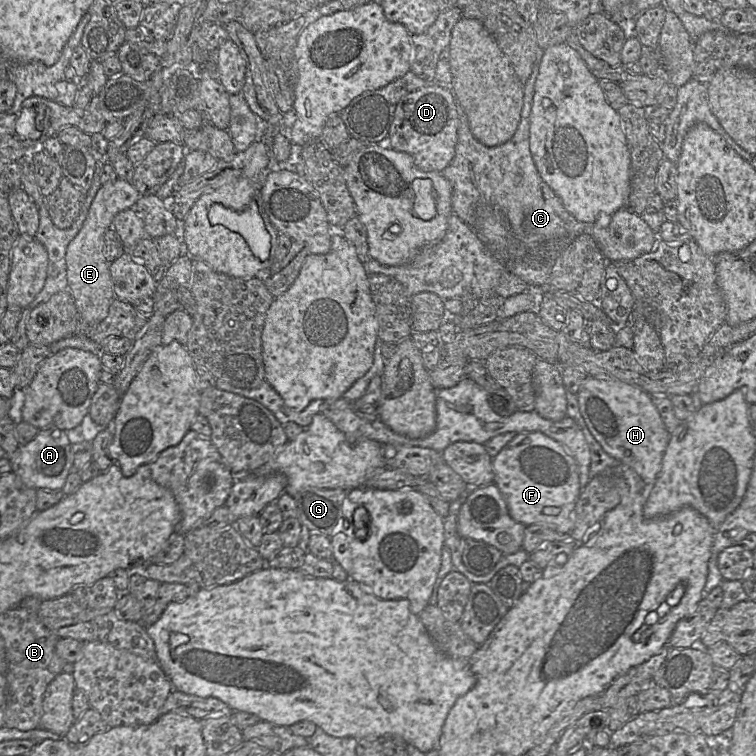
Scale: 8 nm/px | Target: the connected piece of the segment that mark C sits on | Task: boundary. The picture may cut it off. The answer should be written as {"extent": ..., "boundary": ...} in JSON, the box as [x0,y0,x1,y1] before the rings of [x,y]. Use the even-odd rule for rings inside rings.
{"extent":[441,49,590,288],"boundary":[[[543,49],[537,50],[532,74],[523,88],[523,105],[519,124],[512,138],[504,144],[496,147],[481,144],[473,136],[463,108],[456,102],[459,124],[455,155],[441,172],[451,185],[453,213],[472,229],[482,208],[497,208],[504,214],[515,237],[532,254],[535,254],[532,264],[512,264],[506,269],[531,288],[547,288],[551,263],[555,257],[572,239],[582,233],[590,232],[589,225],[575,219],[560,198],[542,180],[530,153],[530,114],[535,81],[543,52]]]}

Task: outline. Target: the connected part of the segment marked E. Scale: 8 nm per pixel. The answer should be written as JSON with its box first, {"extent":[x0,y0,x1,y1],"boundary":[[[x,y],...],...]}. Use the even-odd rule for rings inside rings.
{"extent":[67,178,140,325],"boundary":[[[119,178],[102,185],[91,203],[83,226],[67,247],[68,290],[75,300],[80,316],[89,325],[96,325],[104,320],[116,298],[110,263],[103,254],[105,233],[112,226],[114,217],[123,210],[133,208],[140,197],[130,182]]]}

